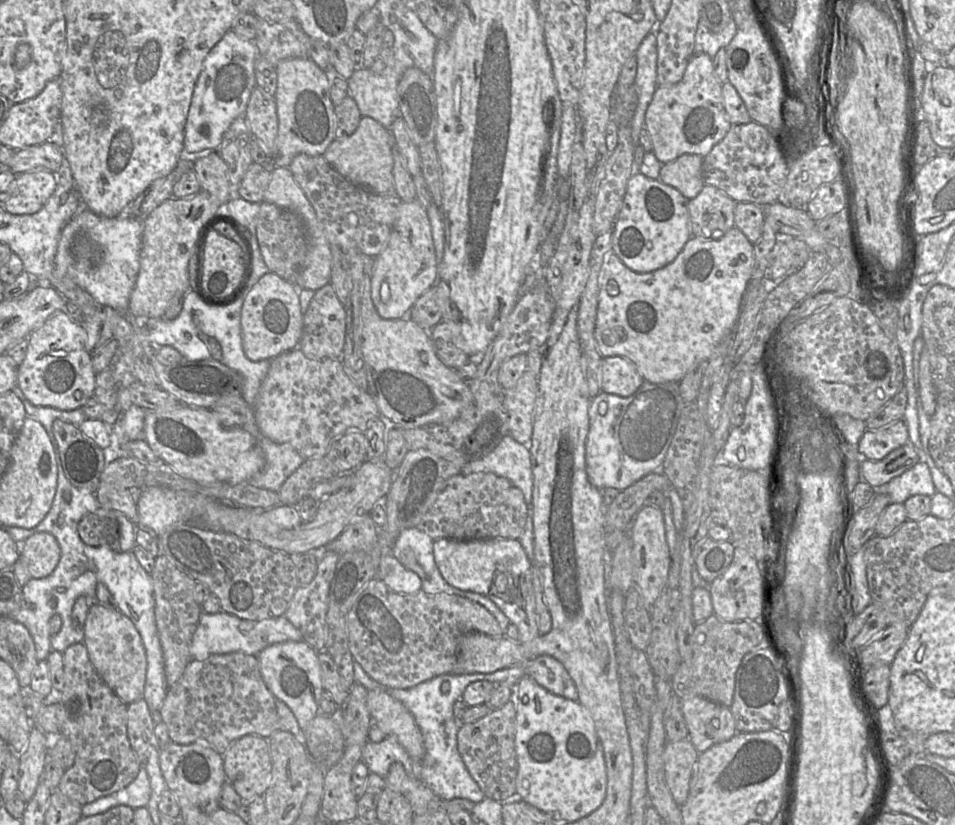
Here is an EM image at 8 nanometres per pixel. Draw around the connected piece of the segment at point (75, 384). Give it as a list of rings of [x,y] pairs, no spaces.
[[[64,310],[55,312],[30,334],[25,358],[17,367],[16,384],[31,404],[59,410],[75,410],[92,399],[96,373],[92,367],[92,354],[86,350],[86,341],[87,333],[83,325],[70,319]]]

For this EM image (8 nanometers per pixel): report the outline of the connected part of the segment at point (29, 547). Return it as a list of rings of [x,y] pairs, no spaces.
[[[38,532],[20,544],[20,559],[33,578],[49,576],[59,563],[61,550],[55,537]]]

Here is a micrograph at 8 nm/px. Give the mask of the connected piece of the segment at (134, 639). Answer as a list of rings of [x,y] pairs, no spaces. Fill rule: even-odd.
[[[96,601],[91,602],[84,623],[83,643],[98,675],[124,704],[143,698],[146,654],[140,634],[129,618],[119,610],[111,610]]]

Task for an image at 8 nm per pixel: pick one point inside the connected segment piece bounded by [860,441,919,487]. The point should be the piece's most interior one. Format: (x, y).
(875, 472)

